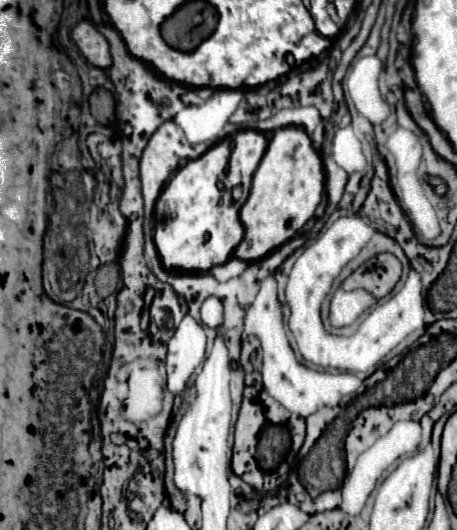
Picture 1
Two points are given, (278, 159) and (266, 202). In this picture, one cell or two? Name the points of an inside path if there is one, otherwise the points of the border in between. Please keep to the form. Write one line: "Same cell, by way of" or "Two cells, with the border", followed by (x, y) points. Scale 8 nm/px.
Same cell, by way of (271, 181)

